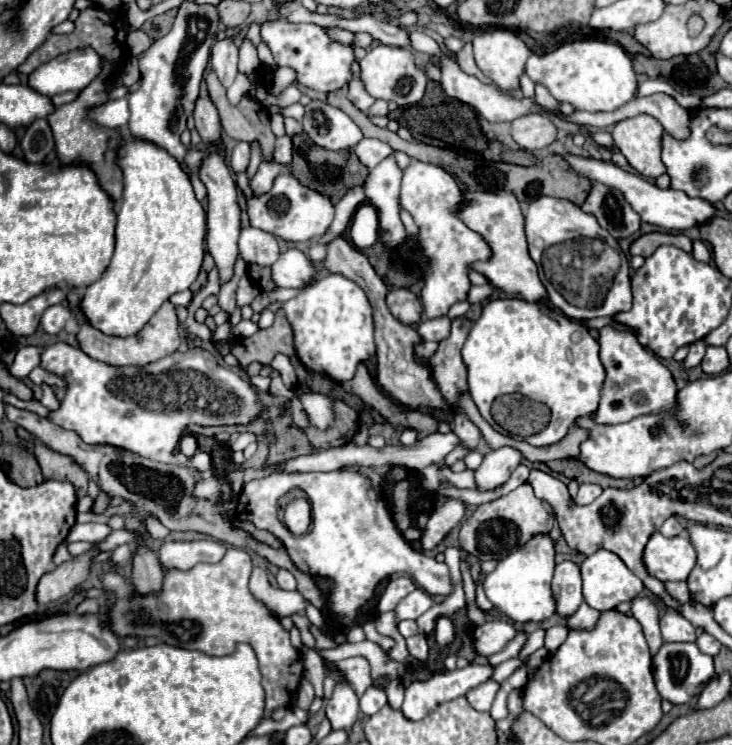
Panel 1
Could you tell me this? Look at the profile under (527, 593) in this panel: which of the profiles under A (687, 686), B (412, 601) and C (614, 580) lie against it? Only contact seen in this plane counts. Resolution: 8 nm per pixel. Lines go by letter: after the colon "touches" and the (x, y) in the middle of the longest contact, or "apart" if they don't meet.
A: apart
B: apart
C: apart

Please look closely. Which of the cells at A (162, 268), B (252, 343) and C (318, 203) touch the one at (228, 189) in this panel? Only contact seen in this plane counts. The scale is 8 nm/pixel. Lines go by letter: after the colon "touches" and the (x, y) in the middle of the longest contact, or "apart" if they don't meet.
A: touches (206, 227)
B: apart
C: touches (235, 180)

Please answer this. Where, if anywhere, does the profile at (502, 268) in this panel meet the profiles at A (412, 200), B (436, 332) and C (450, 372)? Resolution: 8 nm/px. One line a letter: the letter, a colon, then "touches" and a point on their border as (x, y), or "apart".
A: touches (475, 231)
B: apart
C: apart

